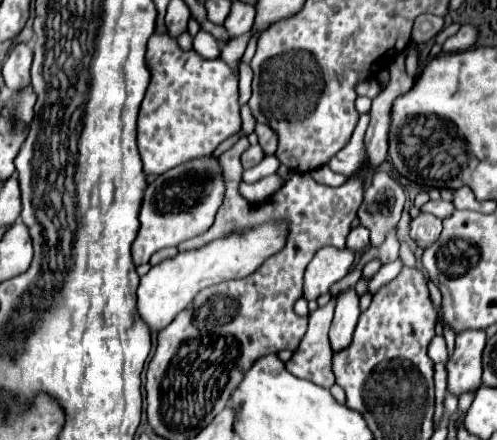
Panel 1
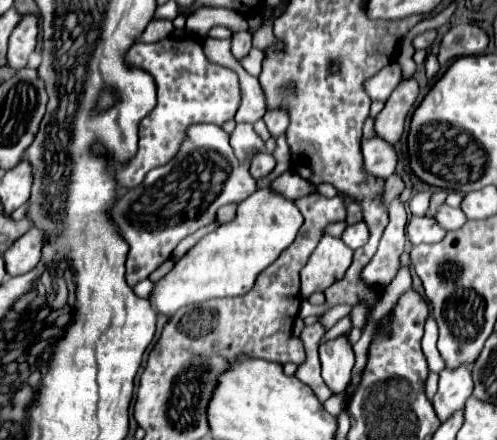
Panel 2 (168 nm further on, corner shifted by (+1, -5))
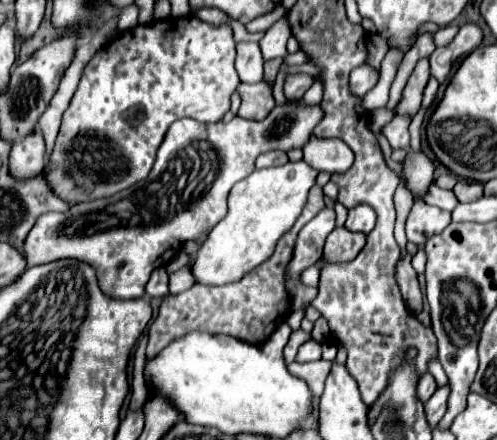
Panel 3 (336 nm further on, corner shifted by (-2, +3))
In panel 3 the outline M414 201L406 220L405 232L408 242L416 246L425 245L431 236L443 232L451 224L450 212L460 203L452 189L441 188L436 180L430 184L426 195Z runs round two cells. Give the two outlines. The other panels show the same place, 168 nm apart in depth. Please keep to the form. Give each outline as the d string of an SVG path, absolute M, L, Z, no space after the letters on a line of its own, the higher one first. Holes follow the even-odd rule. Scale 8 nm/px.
M436 180L430 184L428 192L426 192L426 195L423 195L422 199L425 204L441 208L441 210L448 211L449 213L460 203L457 201L452 189L441 188L437 185Z
M422 198L414 201L406 220L405 232L408 242L422 246L431 236L443 232L443 229L451 224L452 216L448 211L425 204Z

